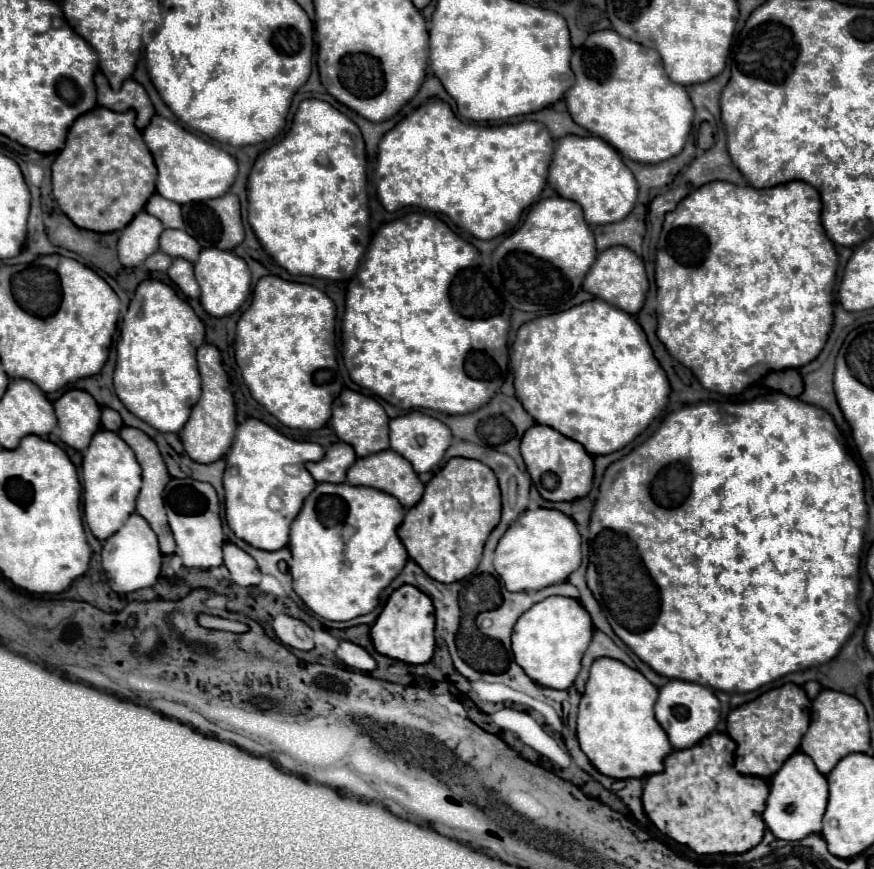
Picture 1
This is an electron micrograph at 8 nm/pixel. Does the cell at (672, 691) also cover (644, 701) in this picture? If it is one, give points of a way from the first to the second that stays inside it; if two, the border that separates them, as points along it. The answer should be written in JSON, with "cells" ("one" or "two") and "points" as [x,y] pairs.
{"cells":"two","points":[[659,688],[659,695],[655,704],[655,716],[658,720],[658,723],[662,725],[664,731],[668,734],[673,750]]}

